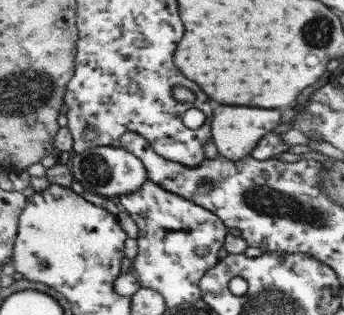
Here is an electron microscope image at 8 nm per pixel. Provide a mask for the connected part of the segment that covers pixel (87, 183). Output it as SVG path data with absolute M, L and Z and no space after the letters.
M102 145L102 147L94 147L84 153L78 153L73 159L72 170L85 190L104 197L134 193L142 189L142 186L151 179L140 157L126 148L112 145Z

